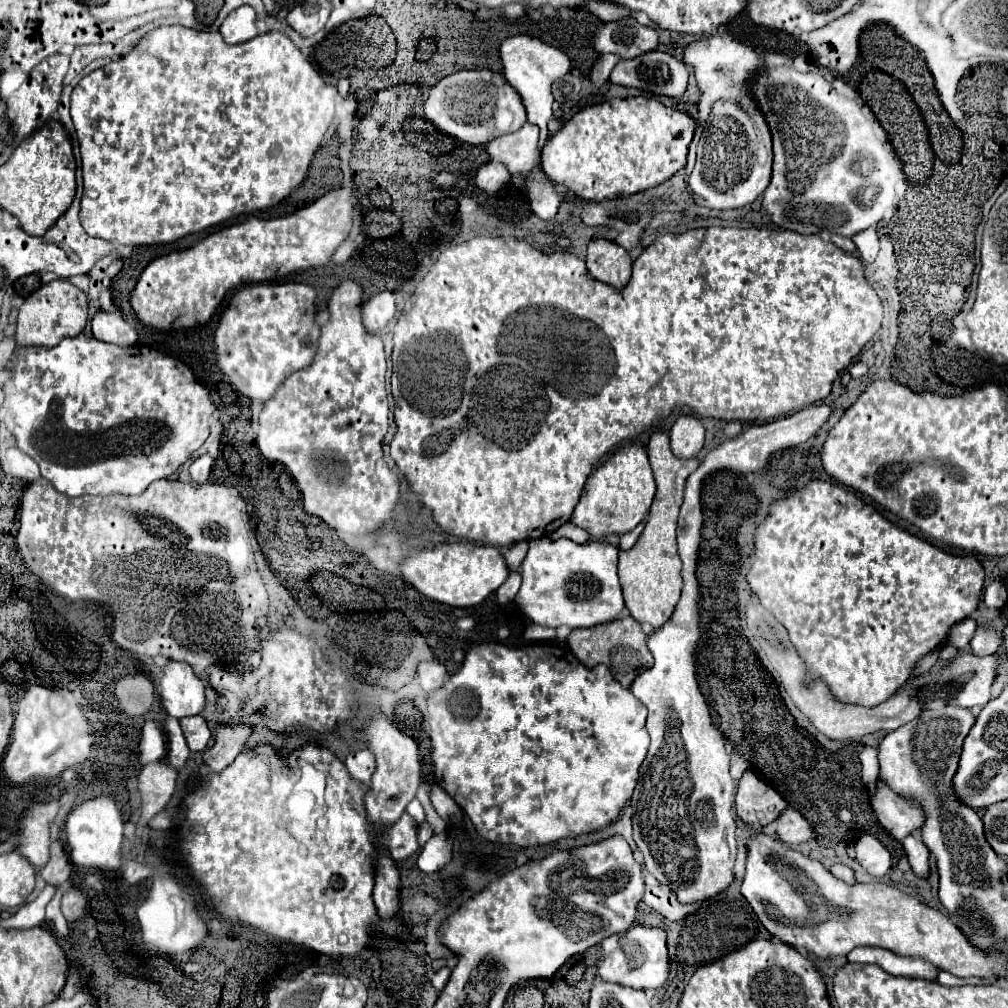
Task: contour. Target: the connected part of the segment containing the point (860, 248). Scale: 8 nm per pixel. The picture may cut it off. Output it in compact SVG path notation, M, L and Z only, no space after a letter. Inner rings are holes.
M865 229L863 233L857 233L853 237L853 243L857 245L857 257L863 263L873 263L879 253L879 235L873 229Z

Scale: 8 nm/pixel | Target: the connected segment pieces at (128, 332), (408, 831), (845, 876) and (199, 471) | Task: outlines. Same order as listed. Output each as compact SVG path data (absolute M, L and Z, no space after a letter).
M97 313L91 321L93 327L93 335L99 341L105 343L113 343L119 347L131 347L137 343L137 331L123 321L123 317L119 313Z
M403 813L401 819L391 825L391 829L387 829L387 849L391 849L391 857L397 861L407 859L419 849L417 823L411 815L407 817L407 813Z
M835 863L835 865L831 865L831 867L829 867L829 871L831 871L831 873L835 873L835 877L837 877L837 879L841 879L841 881L845 881L845 883L849 883L849 885L853 885L853 883L855 883L853 869L851 869L851 867L847 867L847 865L843 865L843 863Z
M201 455L201 457L197 457L193 463L191 463L191 477L193 477L193 481L195 483L199 483L199 485L203 485L203 483L207 483L207 479L209 479L209 473L211 473L211 465L213 465L213 457L211 455Z

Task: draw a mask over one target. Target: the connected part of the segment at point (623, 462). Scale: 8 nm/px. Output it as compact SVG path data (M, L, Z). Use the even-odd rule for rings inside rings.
M627 443L617 449L595 473L589 475L571 521L595 539L605 535L621 535L645 519L653 497L655 479L649 467L647 451L641 443Z

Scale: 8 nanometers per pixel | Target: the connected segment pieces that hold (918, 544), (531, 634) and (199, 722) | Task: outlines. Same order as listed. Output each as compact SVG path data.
M813 479L803 489L789 491L771 503L765 521L755 531L755 559L747 573L749 589L757 595L761 605L767 611L771 611L779 623L783 623L793 647L797 649L799 657L803 659L803 663L807 667L809 677L823 679L825 685L831 689L831 695L837 701L855 703L855 705L863 705L863 707L875 707L875 705L887 701L901 685L905 685L909 681L913 667L917 665L917 661L923 655L927 655L947 643L949 629L955 623L967 619L977 609L979 599L983 595L983 583L985 583L985 571L973 555L961 557L961 555L951 555L951 553L941 551L939 547L893 525L873 505L867 505L861 499L857 499L857 495L853 491L839 487L835 483L823 481L823 479Z
M529 625L523 631L523 637L527 641L537 641L537 639L553 639L555 637L555 629L547 629L547 627L539 627L539 625Z
M195 715L195 717L181 717L179 719L181 723L181 729L183 729L183 735L187 739L187 745L191 751L203 751L211 733L209 733L209 727L205 723L205 719L201 715Z

